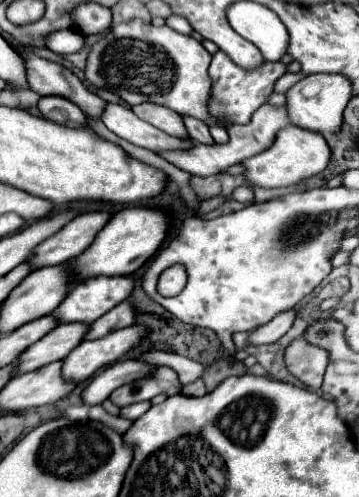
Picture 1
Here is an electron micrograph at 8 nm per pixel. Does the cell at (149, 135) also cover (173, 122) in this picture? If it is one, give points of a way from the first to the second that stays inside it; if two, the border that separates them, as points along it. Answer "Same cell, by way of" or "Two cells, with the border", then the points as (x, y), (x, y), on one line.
Two cells, with the border (131, 106), (136, 116), (143, 118), (146, 122), (150, 122), (152, 126), (156, 126), (156, 128), (163, 130), (166, 134), (189, 139)

